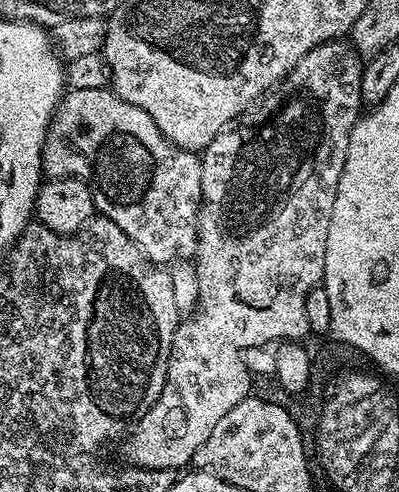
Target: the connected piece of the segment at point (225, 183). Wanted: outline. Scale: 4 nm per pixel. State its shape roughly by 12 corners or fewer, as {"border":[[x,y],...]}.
{"border":[[315,47],[201,152],[200,295],[130,466],[186,468],[308,338],[363,63]]}

